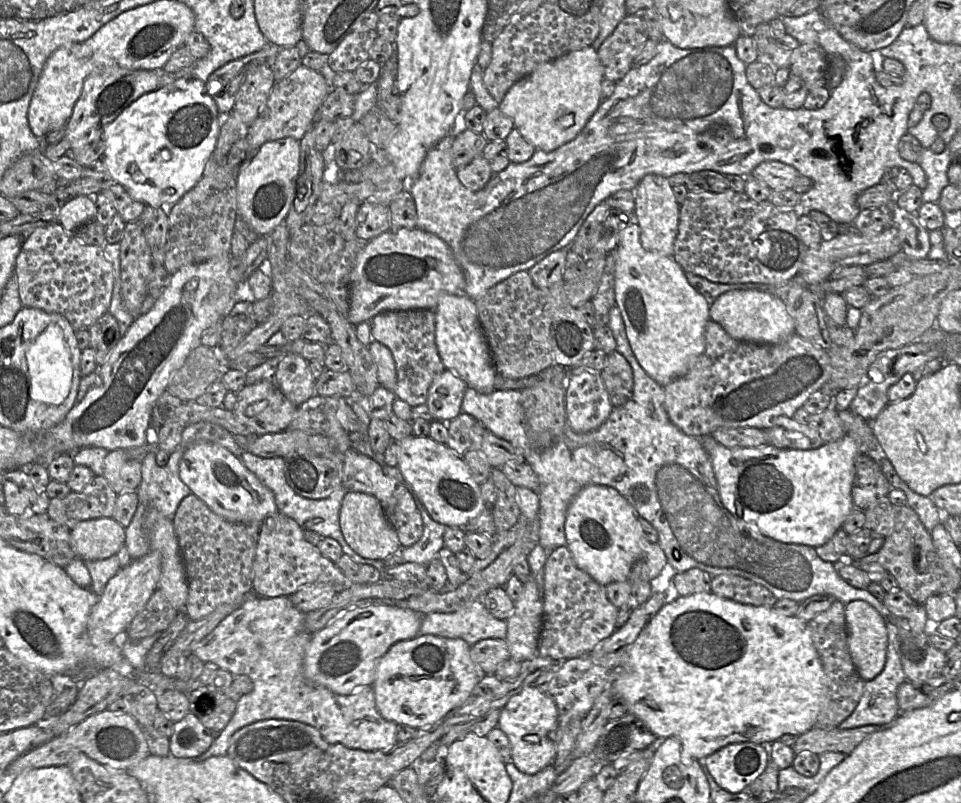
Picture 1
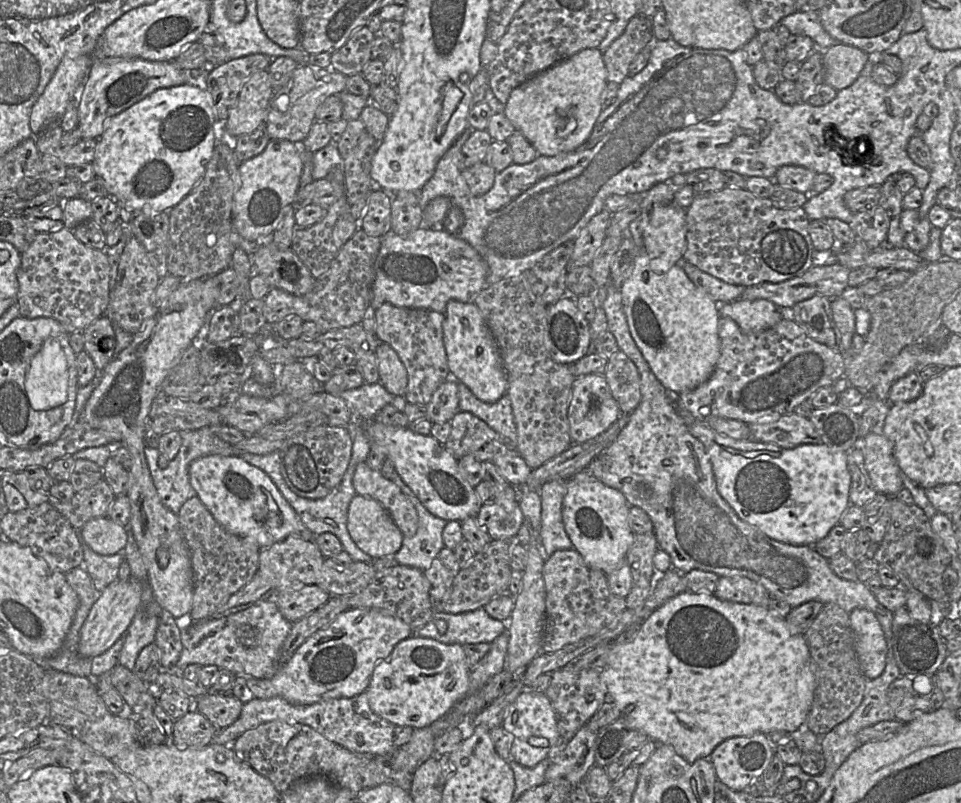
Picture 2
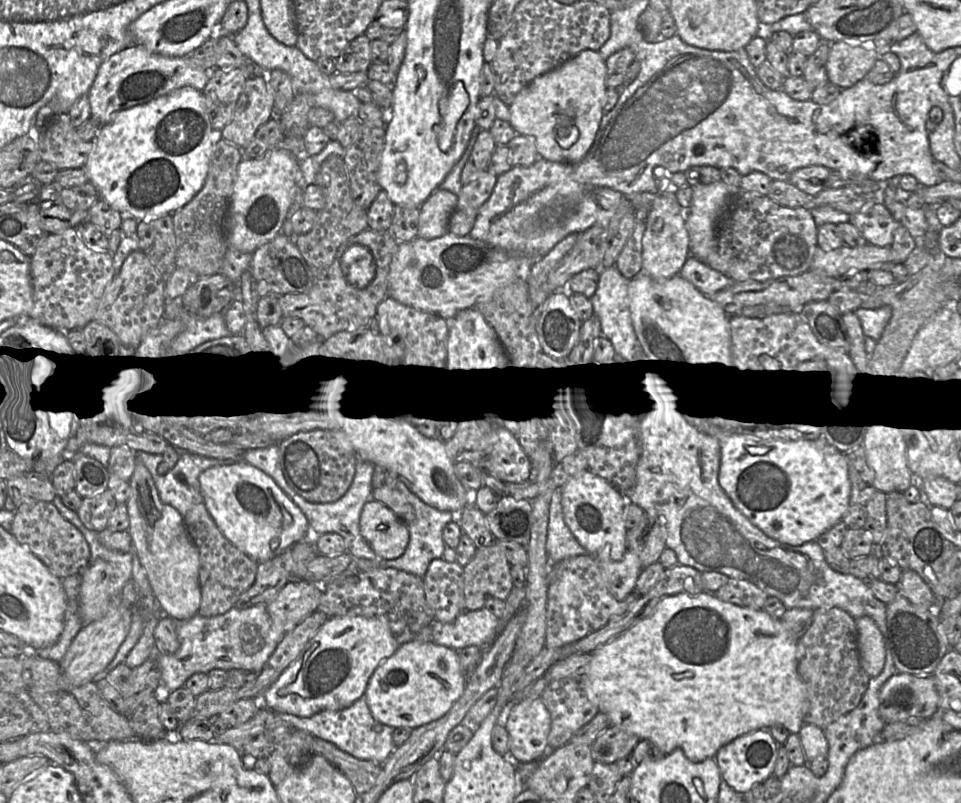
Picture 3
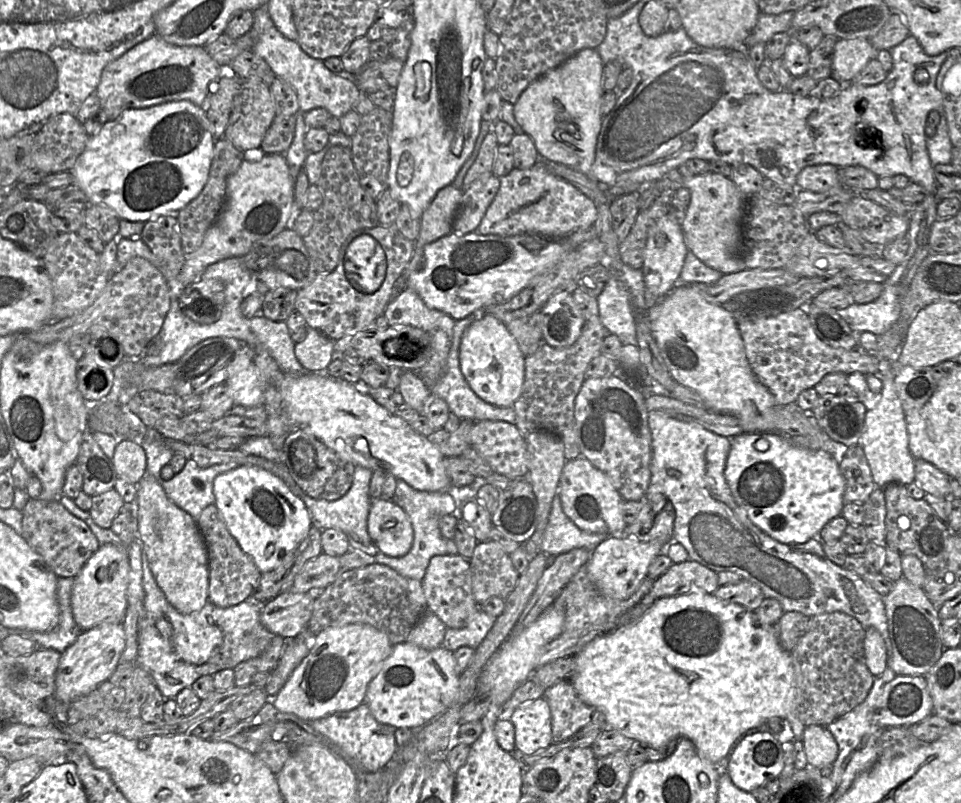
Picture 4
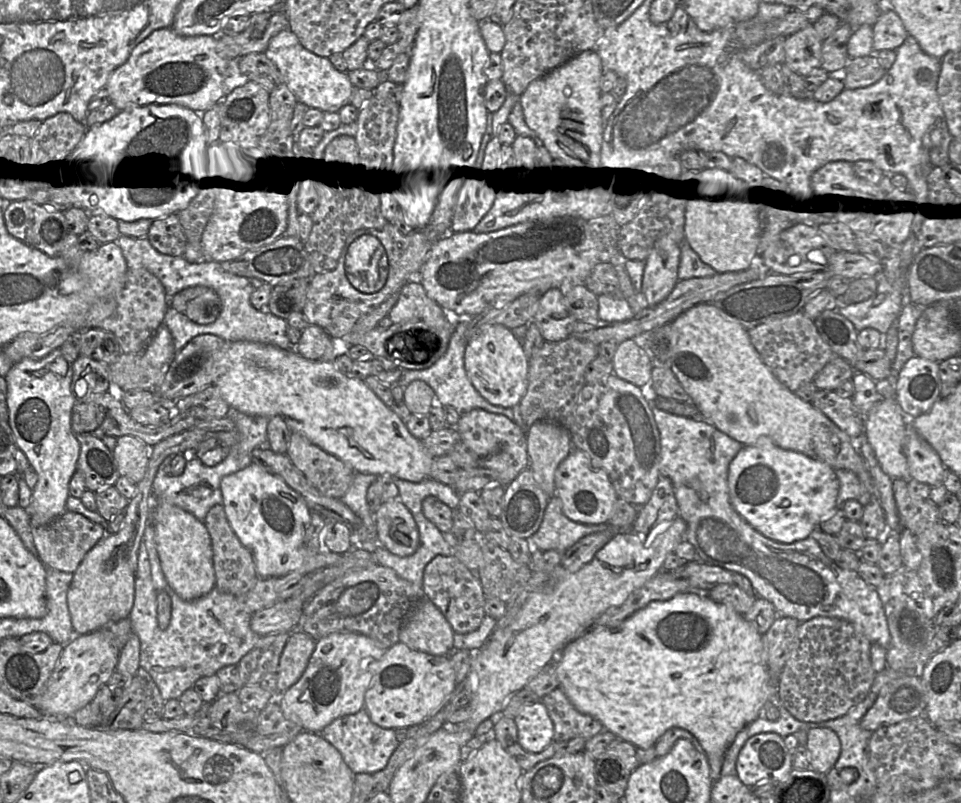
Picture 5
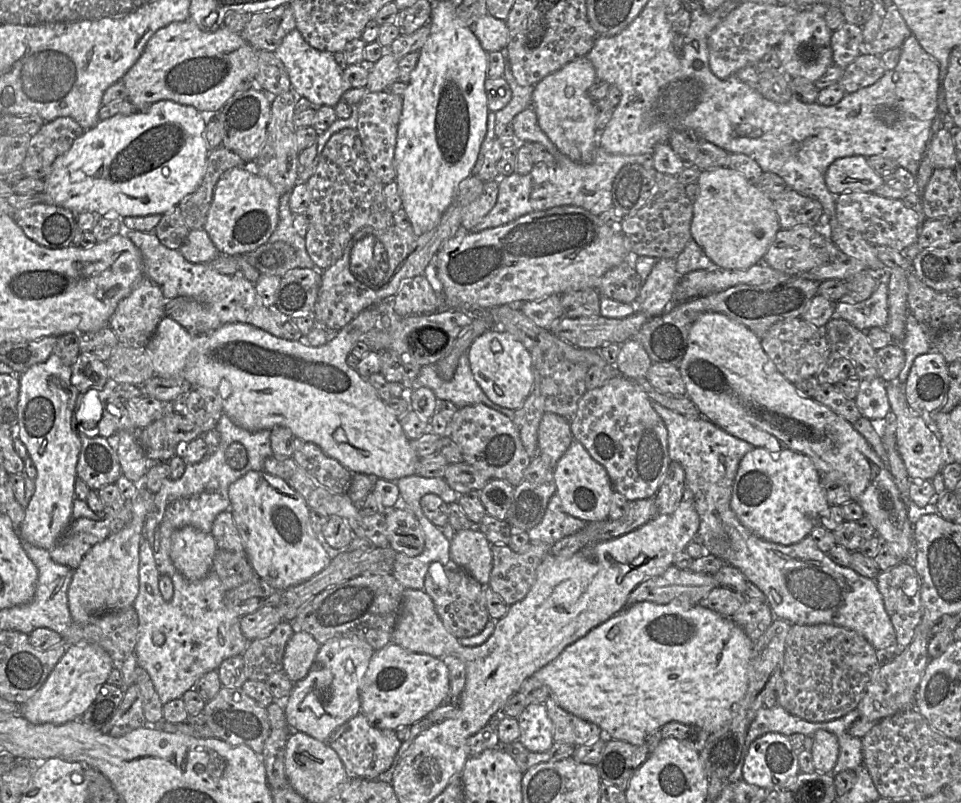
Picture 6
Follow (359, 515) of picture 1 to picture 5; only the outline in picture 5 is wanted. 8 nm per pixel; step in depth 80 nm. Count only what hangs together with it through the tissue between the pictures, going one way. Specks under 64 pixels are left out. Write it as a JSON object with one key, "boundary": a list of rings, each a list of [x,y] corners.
{"boundary":[[[400,501],[384,502],[374,513],[377,539],[392,554],[412,555],[419,546],[419,531],[408,508]]]}

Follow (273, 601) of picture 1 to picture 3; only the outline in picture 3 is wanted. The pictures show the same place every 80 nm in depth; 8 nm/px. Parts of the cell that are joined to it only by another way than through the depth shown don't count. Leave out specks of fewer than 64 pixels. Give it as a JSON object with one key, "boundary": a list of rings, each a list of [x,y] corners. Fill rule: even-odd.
{"boundary":[[[256,604],[246,609],[233,607],[226,613],[213,617],[204,617],[197,613],[186,621],[173,620],[180,641],[178,650],[171,655],[160,654],[154,639],[154,655],[161,671],[155,694],[160,703],[166,702],[172,691],[183,687],[194,673],[208,673],[212,669],[260,672],[286,634],[274,624],[267,604]],[[365,695],[342,710],[322,710],[310,717],[299,717],[289,713],[279,713],[279,716],[297,729],[331,742],[340,750],[358,759],[381,766],[396,748],[393,743],[395,728],[384,725],[373,717]]]}

